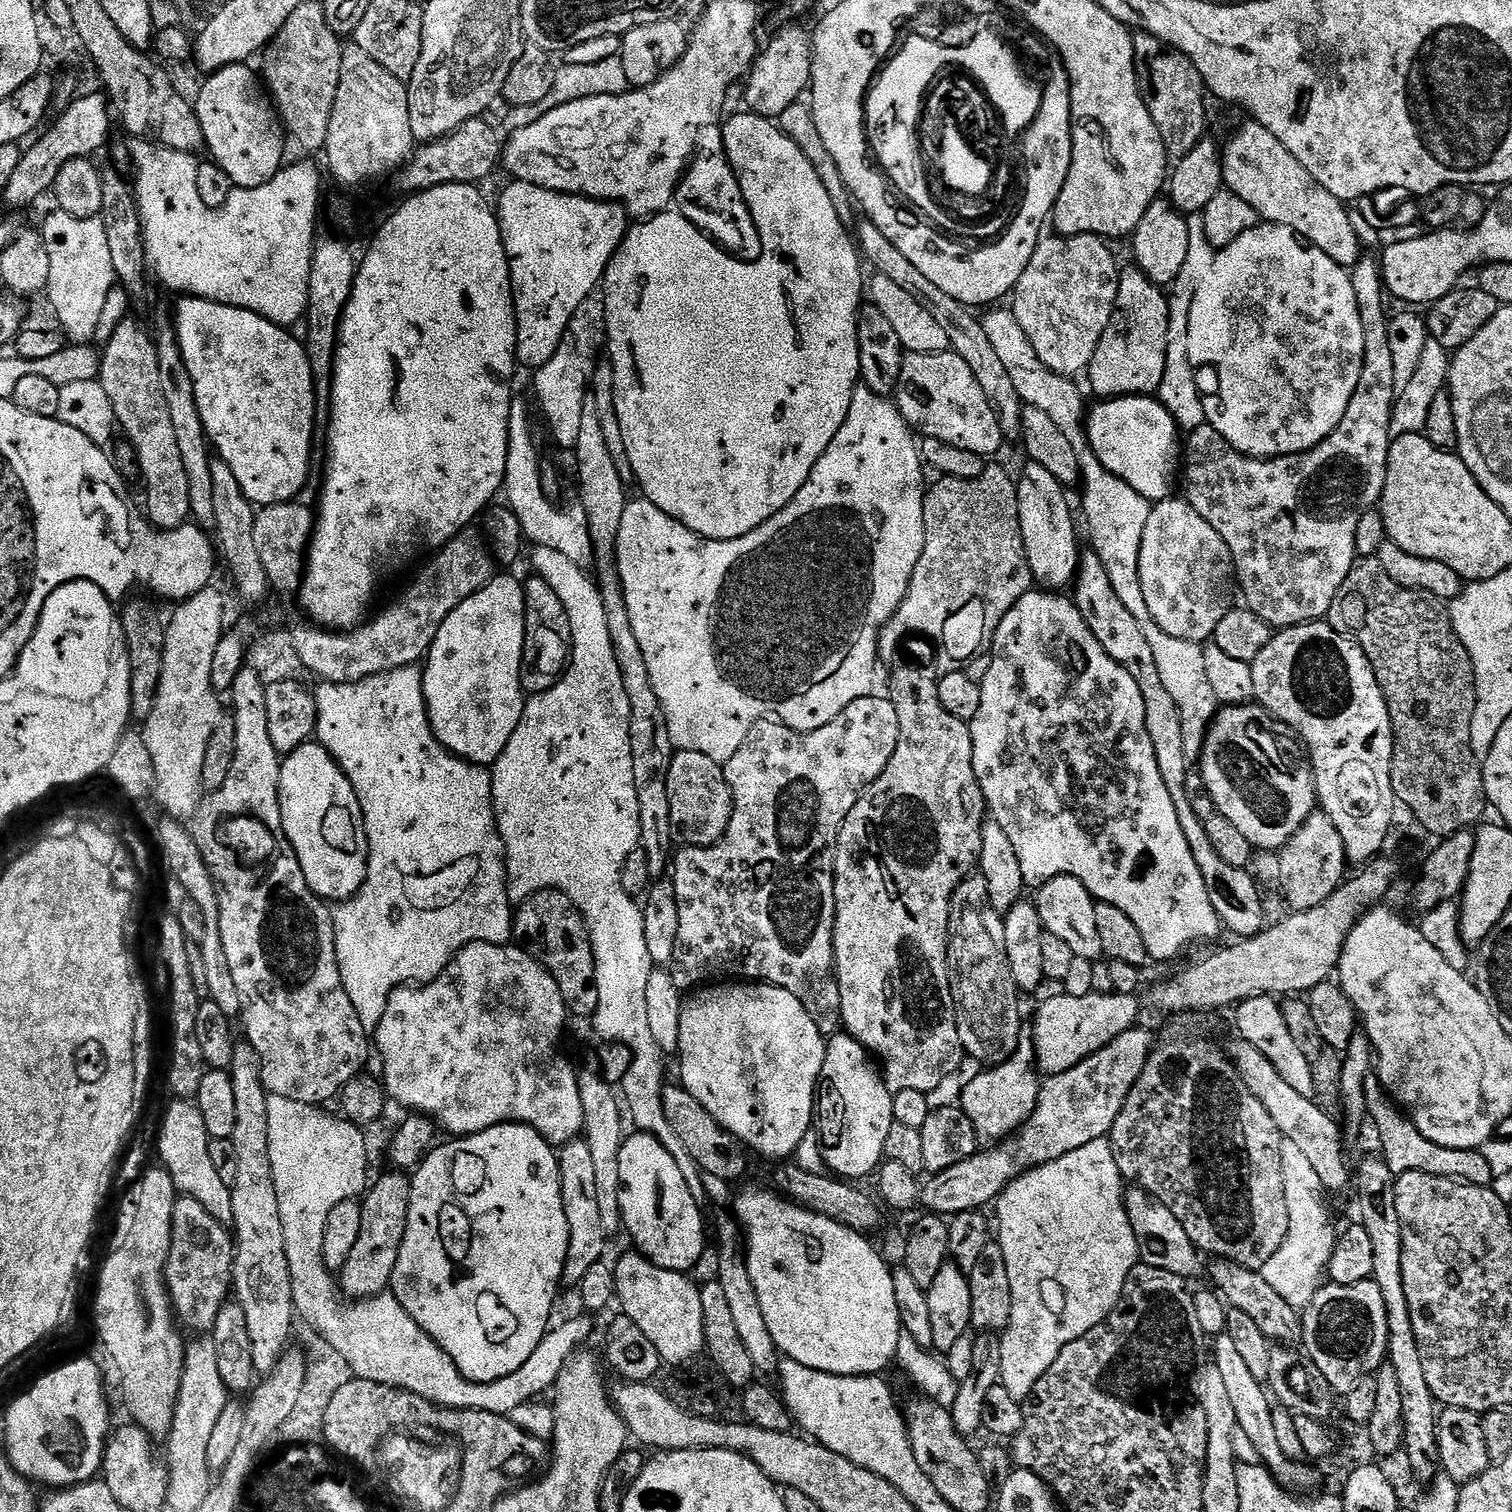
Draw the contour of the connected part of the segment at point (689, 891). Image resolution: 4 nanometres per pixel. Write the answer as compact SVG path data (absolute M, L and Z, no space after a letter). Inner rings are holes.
M869 694L850 702L850 706L846 706L846 710L842 710L838 718L834 718L834 722L826 722L826 726L813 732L796 732L775 718L759 720L754 726L750 726L750 734L746 734L746 742L738 746L734 758L730 758L730 762L722 765L726 774L726 782L732 791L730 826L725 830L724 837L709 848L681 847L670 864L670 879L674 886L674 894L678 898L678 938L674 942L674 958L670 965L674 986L682 990L696 990L709 982L720 982L725 978L773 984L782 990L790 990L790 994L794 994L794 998L798 998L798 1002L806 1006L806 1014L814 1018L814 1026L818 1026L818 1030L824 1037L831 1038L841 1031L842 998L838 994L838 982L834 971L836 955L832 941L834 918L836 917L836 903L834 902L836 843L850 810L854 810L854 806L860 801L861 794L877 780L882 770L886 770L886 762L890 762L898 746L898 734L900 733L898 710L894 710L891 700L883 695L880 695L881 697L876 695Z

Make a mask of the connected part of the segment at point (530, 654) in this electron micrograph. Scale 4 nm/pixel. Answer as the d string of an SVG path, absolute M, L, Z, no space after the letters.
M529 575L529 580L523 581L524 586L524 653L520 667L520 684L525 693L549 692L560 681L568 661L572 659L572 631L570 618L566 618L566 606L562 606L562 598L554 594L554 590L541 576Z

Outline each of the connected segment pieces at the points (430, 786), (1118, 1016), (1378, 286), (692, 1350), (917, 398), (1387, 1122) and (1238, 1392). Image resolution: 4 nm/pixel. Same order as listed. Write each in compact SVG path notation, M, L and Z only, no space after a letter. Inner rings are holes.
M415 664L402 666L398 670L383 672L370 678L362 678L349 684L317 683L314 688L316 700L315 739L336 759L336 765L344 771L354 794L360 803L360 813L364 819L364 833L368 839L368 869L366 878L355 896L339 901L331 909L334 926L334 942L338 970L342 974L342 986L358 1010L358 1022L370 1034L375 1033L378 1022L386 1010L386 1002L395 988L428 984L458 955L467 944L486 942L487 944L507 945L513 939L514 905L508 899L508 871L504 861L504 843L496 829L496 815L492 809L492 773L483 764L471 764L469 760L459 760L447 752L432 732L428 707L424 701L424 673Z
M1092 992L1082 998L1057 994L1052 996L1036 1012L1036 1025L1030 1029L1036 1045L1036 1064L1041 1073L1057 1076L1070 1066L1078 1066L1090 1054L1102 1050L1118 1034L1133 1027L1140 1016L1140 1004L1136 996L1118 996L1115 992L1098 994Z
M1368 254L1361 255L1360 261L1350 271L1354 286L1354 298L1358 298L1358 315L1362 317L1362 338L1366 338L1366 346L1364 347L1362 374L1358 378L1354 398L1350 398L1350 406L1346 406L1346 418L1342 418L1342 422L1338 422L1336 429L1325 440L1318 442L1318 446L1314 446L1310 450L1271 458L1247 456L1234 451L1226 442L1226 438L1222 438L1222 434L1218 434L1218 430L1214 430L1211 424L1207 422L1195 428L1193 432L1187 433L1182 444L1183 499L1187 500L1190 506L1194 506L1194 510L1198 510L1198 514L1202 514L1202 518L1206 518L1206 522L1210 522L1210 526L1214 526L1214 530L1218 530L1218 534L1222 534L1222 542L1226 542L1226 546L1230 546L1232 562L1236 565L1236 580L1239 591L1240 588L1244 591L1243 603L1254 614L1258 614L1258 618L1262 618L1262 622L1269 624L1273 630L1292 628L1296 624L1320 622L1327 617L1342 582L1346 582L1346 574L1350 574L1352 565L1358 559L1354 546L1354 533L1358 530L1358 521L1362 519L1362 514L1373 511L1379 505L1380 496L1384 493L1386 470L1388 469L1388 447L1392 445L1394 439L1390 434L1390 418L1392 417L1392 406L1398 395L1394 390L1394 362L1390 351L1390 330L1388 329L1390 312L1384 309L1386 289L1377 257L1375 255L1373 257L1368 256Z
M629 1250L628 1253L625 1254L624 1257L621 1258L620 1261L615 1261L614 1264L614 1271L616 1273L616 1300L618 1301L618 1304L621 1304L623 1315L628 1316L631 1320L634 1322L638 1322L638 1327L645 1332L646 1338L650 1338L650 1343L655 1346L656 1349L658 1349L658 1354L660 1355L661 1361L665 1365L668 1364L680 1364L676 1366L684 1366L687 1364L684 1364L687 1362L687 1360L695 1361L697 1357L696 1355L703 1353L705 1351L704 1347L704 1319L702 1318L702 1300L700 1298L700 1289L697 1287L697 1285L694 1283L691 1284L690 1281L688 1281L689 1277L685 1275L685 1273L682 1272L671 1272L670 1270L662 1270L658 1266L654 1266L645 1258L645 1256L641 1256L639 1252L635 1250Z
M951 350L935 352L932 356L917 352L907 353L902 362L902 374L896 383L894 403L909 428L921 437L938 438L938 442L958 446L958 450L970 450L985 458L991 458L1000 447L1005 447L1006 441L1000 423L990 402L986 402L986 394L982 394L982 386L978 386L978 378L974 378L970 366L966 366L966 362L962 362L962 358L958 358Z
M1375 1074L1368 1076L1364 1085L1368 1120L1376 1127L1376 1136L1380 1139L1379 1151L1386 1166L1390 1166L1390 1170L1397 1177L1407 1172L1421 1172L1447 1180L1460 1180L1463 1184L1473 1184L1483 1188L1491 1185L1494 1177L1490 1170L1490 1162L1486 1162L1483 1151L1474 1148L1443 1148L1430 1142L1430 1138L1423 1136L1414 1127L1412 1121L1402 1111L1401 1105L1388 1095L1379 1076Z
M1227 1334L1218 1336L1215 1337L1214 1344L1216 1344L1214 1370L1218 1374L1222 1374L1222 1382L1226 1386L1230 1403L1234 1406L1236 1427L1241 1428L1243 1433L1250 1438L1250 1442L1254 1442L1254 1446L1257 1447L1257 1452L1260 1455L1260 1463L1289 1492L1297 1494L1315 1493L1317 1491L1315 1488L1320 1484L1319 1474L1312 1469L1315 1467L1311 1463L1288 1460L1286 1454L1282 1454L1282 1446L1278 1446L1278 1437L1274 1434L1273 1401L1270 1399L1265 1385L1258 1378L1254 1378L1254 1374L1250 1374L1246 1362L1243 1361L1238 1349L1236 1349L1234 1338L1230 1338Z

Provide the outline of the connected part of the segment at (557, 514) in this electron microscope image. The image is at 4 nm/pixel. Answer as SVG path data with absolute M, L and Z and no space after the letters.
M513 399L510 410L510 434L508 435L508 453L506 454L506 474L504 475L503 495L508 495L507 507L518 518L525 537L533 545L550 546L566 554L570 562L584 566L593 559L592 539L588 533L586 514L578 502L572 502L565 508L558 508L553 499L544 492L540 477L540 452L536 449L536 436L532 433L532 420L528 417L528 408L520 401Z

